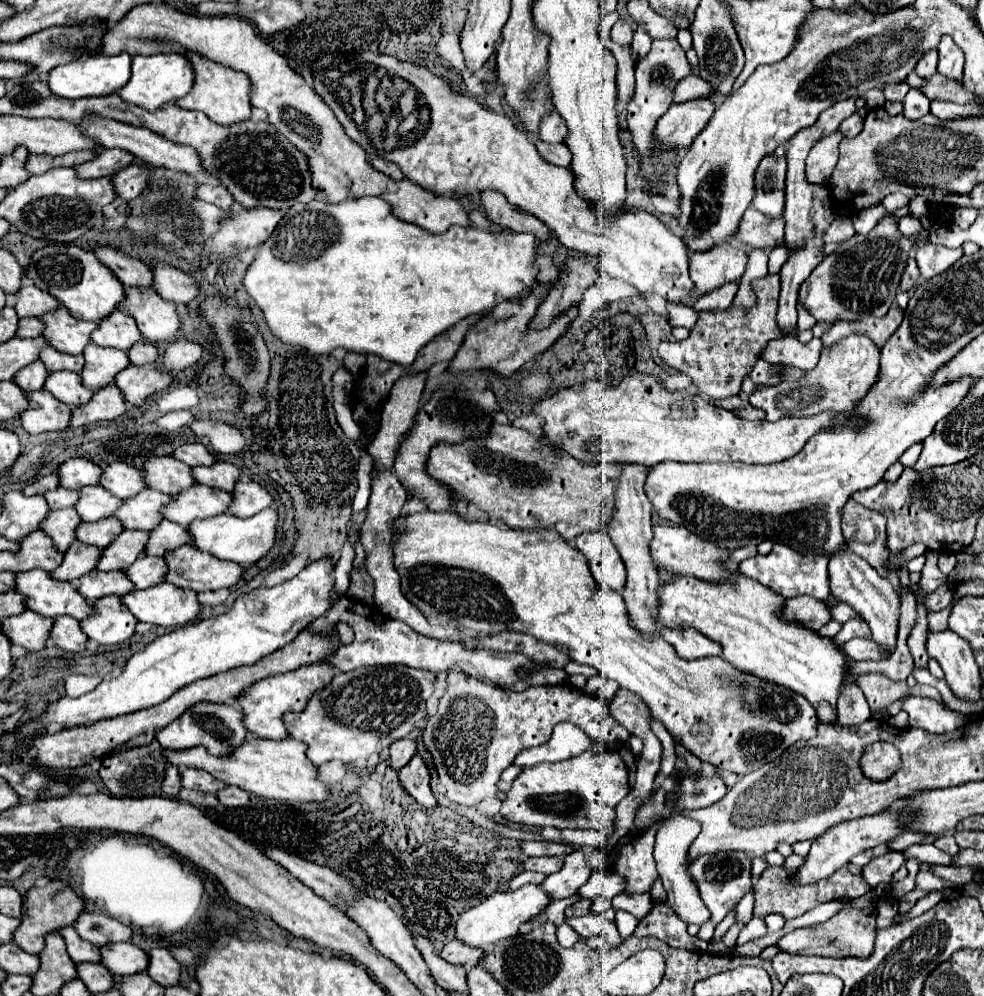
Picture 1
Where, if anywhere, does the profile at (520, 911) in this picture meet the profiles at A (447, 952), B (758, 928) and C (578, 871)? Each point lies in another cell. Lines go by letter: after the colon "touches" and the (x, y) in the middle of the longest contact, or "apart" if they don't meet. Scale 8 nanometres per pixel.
A: touches (467, 944)
B: apart
C: touches (545, 892)

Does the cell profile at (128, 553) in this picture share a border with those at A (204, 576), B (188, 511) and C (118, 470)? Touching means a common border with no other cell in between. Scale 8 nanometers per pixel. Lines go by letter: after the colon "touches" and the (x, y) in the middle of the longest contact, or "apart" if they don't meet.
A: apart
B: apart
C: apart

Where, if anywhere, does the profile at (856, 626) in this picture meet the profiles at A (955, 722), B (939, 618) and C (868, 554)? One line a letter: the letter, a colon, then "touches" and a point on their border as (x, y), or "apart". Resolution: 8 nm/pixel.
A: apart
B: apart
C: apart

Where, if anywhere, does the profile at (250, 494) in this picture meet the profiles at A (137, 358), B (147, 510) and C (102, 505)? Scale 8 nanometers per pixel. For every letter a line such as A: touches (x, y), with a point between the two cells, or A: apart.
A: apart
B: apart
C: apart

